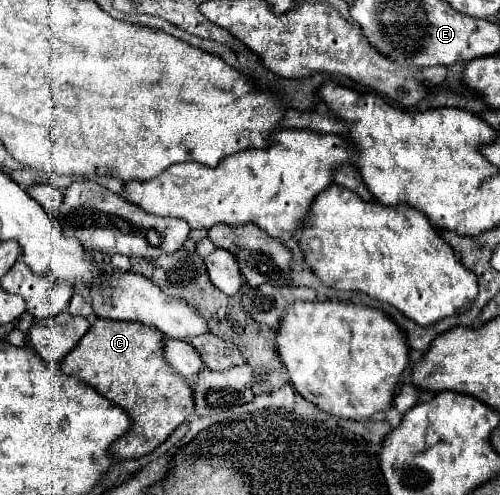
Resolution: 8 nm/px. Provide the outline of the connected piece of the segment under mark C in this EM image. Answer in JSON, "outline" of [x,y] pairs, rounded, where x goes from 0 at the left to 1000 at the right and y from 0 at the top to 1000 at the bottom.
{"outline":[[[194,642],[178,671],[162,683],[162,695],[154,695],[142,719],[134,715],[122,731],[126,752],[174,772],[214,808],[258,832],[266,865],[222,905],[238,929],[302,917],[342,881],[342,873],[378,853],[390,836],[382,780],[366,760],[342,747],[326,719],[326,695],[330,679],[302,659]]]}

